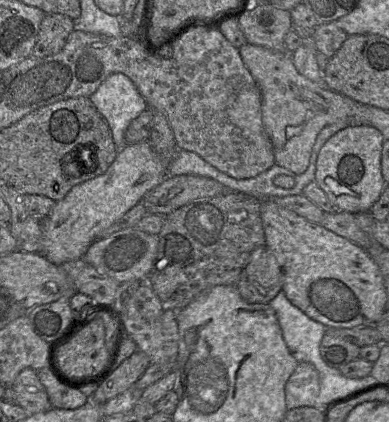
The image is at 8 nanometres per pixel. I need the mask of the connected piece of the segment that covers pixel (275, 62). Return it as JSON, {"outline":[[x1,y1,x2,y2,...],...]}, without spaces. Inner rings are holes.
{"outline":[[249,43,240,47,239,53,261,93,262,123,273,146,275,163,296,175,304,173,309,165,318,133,324,127,336,122,351,122,361,104,329,88,321,88,302,76,292,62,291,53,278,52]]}

